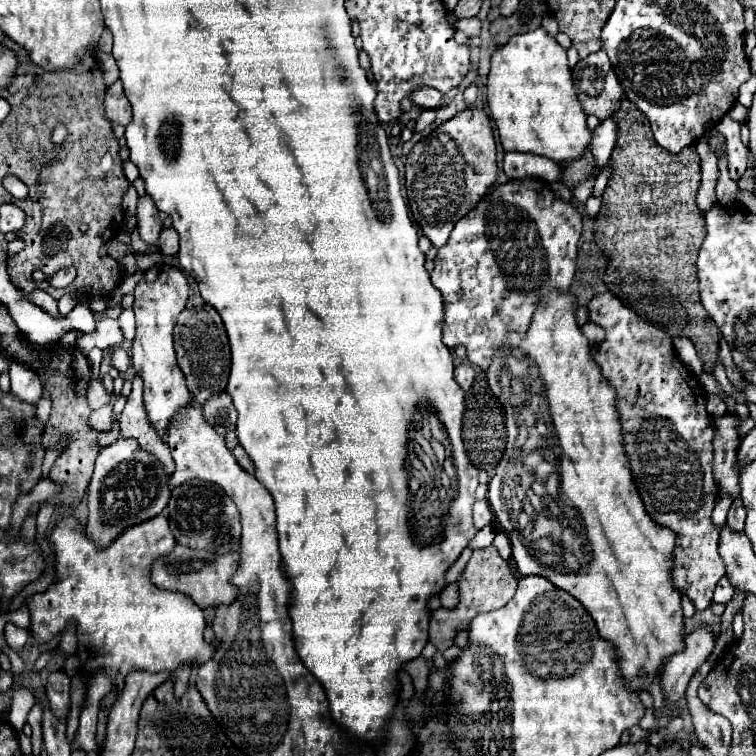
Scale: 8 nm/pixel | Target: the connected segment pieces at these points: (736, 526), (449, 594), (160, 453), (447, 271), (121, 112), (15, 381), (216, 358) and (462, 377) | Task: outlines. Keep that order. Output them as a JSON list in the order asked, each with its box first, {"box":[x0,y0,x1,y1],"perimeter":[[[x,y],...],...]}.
[{"box":[727,502,747,532],"perimeter":[[[733,502],[731,510],[729,510],[729,516],[727,516],[727,526],[729,526],[733,532],[743,532],[745,516],[747,516],[747,512],[743,510],[743,502]]]},{"box":[441,582,457,610],"perimeter":[[[457,582],[449,584],[441,594],[441,606],[447,610],[453,610],[457,606]]]},{"box":[119,376,175,472],"perimeter":[[[141,376],[133,378],[133,390],[131,390],[131,394],[127,398],[127,406],[121,414],[119,428],[125,438],[135,438],[147,452],[155,454],[161,462],[165,462],[163,466],[167,466],[167,470],[171,470],[171,472],[175,470],[171,450],[169,450],[165,438],[159,438],[157,430],[151,426],[151,422],[147,418],[147,410],[143,406],[143,380],[141,380]]]},{"box":[431,178,579,370],"perimeter":[[[539,178],[511,180],[505,186],[485,194],[479,204],[455,224],[447,244],[437,250],[435,270],[431,272],[431,282],[443,294],[443,342],[447,348],[463,344],[467,348],[469,362],[481,370],[487,370],[509,332],[519,332],[521,338],[527,336],[531,318],[543,304],[539,290],[569,292],[575,274],[579,236],[579,210],[569,202],[559,202],[559,198],[551,194],[549,184]]]},{"box":[103,80,131,126],"perimeter":[[[117,80],[115,84],[111,84],[107,88],[103,106],[105,106],[105,118],[111,124],[127,126],[131,122],[131,104],[129,104],[129,100],[125,96],[125,90],[123,90],[121,80]]]},{"box":[9,362,42,404],"perimeter":[[[13,362],[9,367],[10,392],[21,402],[37,404],[41,400],[42,385],[37,373],[24,364]]]},{"box":[173,304,231,406],"perimeter":[[[203,304],[201,308],[187,308],[185,316],[179,318],[173,336],[175,336],[177,362],[185,374],[191,398],[203,406],[213,394],[223,392],[229,380],[231,354],[229,354],[229,340],[221,316],[209,304]]]},{"box":[455,364,475,390],"perimeter":[[[459,364],[459,366],[455,366],[455,380],[459,382],[459,386],[463,390],[471,388],[473,378],[475,378],[475,370],[473,370],[471,364]]]}]

